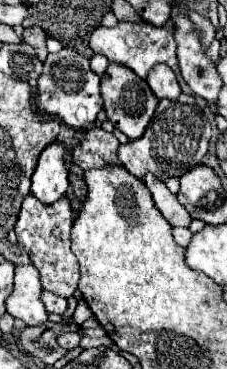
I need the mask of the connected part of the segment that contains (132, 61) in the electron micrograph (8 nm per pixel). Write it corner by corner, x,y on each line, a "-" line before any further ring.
119,22
115,28
105,28
105,26
99,26
93,34
91,34
91,40
89,40
89,46
93,52
99,52
103,56
107,56
107,60
113,60
113,62
119,62
119,64
125,64
129,66
131,70
135,70
137,76
145,78
149,74
149,70
159,64
159,62
165,62
175,74
177,74
177,80
181,84
181,90
183,94
191,94
193,96
193,90
189,88
189,84
181,78
181,72
179,72
179,62
177,62
177,56
175,56
175,40
173,40
173,22
157,28
157,26
151,26
151,24
131,24
131,22

